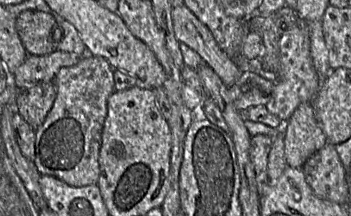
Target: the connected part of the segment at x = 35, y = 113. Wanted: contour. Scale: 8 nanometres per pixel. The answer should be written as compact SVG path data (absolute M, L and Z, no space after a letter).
M42 82L31 88L19 90L16 97L18 114L37 130L45 121L56 98L56 87L51 82Z

